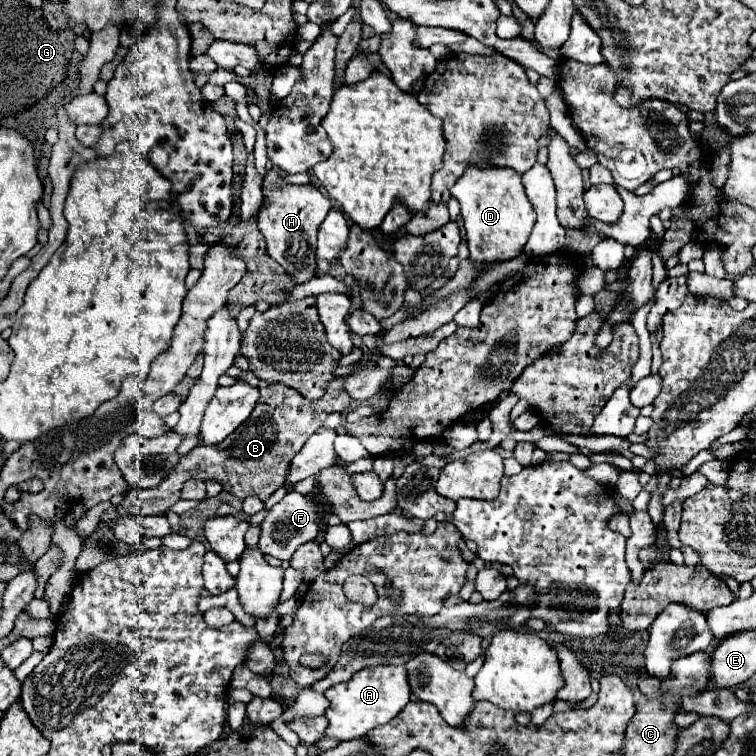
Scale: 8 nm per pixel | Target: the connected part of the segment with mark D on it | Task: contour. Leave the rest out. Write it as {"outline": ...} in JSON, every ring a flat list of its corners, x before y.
{"outline":[[468,166,464,176,450,188,450,194,460,202,460,212,466,224,466,244,474,264,492,266,494,262,512,260,524,252,528,234,536,224,536,212,524,194,518,172,508,168,482,170]]}

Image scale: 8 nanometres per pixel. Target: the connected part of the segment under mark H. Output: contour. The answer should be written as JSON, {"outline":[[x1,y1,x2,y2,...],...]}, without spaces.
{"outline":[[270,170,264,180,264,196,270,198,270,204,258,212,258,228,266,238,268,256,284,266,286,274,292,276,296,284,312,280,316,276,316,234,330,212,330,200,312,184,284,184,274,170]]}

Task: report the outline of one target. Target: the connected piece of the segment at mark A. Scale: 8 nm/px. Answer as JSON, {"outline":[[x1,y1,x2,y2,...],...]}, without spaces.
{"outline":[[380,664,368,666,354,674,348,682,332,686,324,696,330,700,330,708,326,710,326,718,330,722,326,736,338,740,356,740,366,736,372,728,390,722,404,706,410,702,410,684,408,670,404,664]]}

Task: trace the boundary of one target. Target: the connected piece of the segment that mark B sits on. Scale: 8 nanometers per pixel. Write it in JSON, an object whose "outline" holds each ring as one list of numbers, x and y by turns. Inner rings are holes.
{"outline":[[340,376,328,384,328,390,318,404,326,412,316,412,310,400,304,400,296,390,284,384,270,384,262,388,256,410,252,410,248,422,244,422,244,426,240,426,236,434,230,434,224,442,216,446,196,446,188,456,184,456,176,464,172,474,160,486,150,488,150,490,128,490,124,500,116,506,114,518,102,520,100,524,114,528,118,518,122,518,126,512,134,516,164,514,178,500,182,484,190,478,216,480,218,484,222,484,226,492,230,492,232,496,240,500,248,496,258,496,260,500,266,500,276,488,284,484,284,476,288,472,290,460,300,452,306,438,312,436,320,428,328,412,342,412,344,406,350,406,352,398,344,390,344,380,346,376]]}

